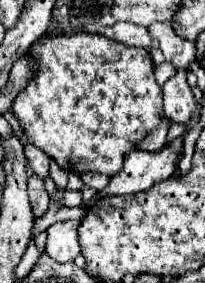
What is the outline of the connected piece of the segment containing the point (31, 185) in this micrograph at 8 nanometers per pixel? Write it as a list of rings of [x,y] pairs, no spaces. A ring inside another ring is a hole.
[[[32,174],[28,178],[28,198],[30,198],[30,204],[32,204],[32,212],[36,218],[40,218],[46,210],[48,210],[48,202],[50,202],[50,196],[44,188],[44,180],[36,174]]]

